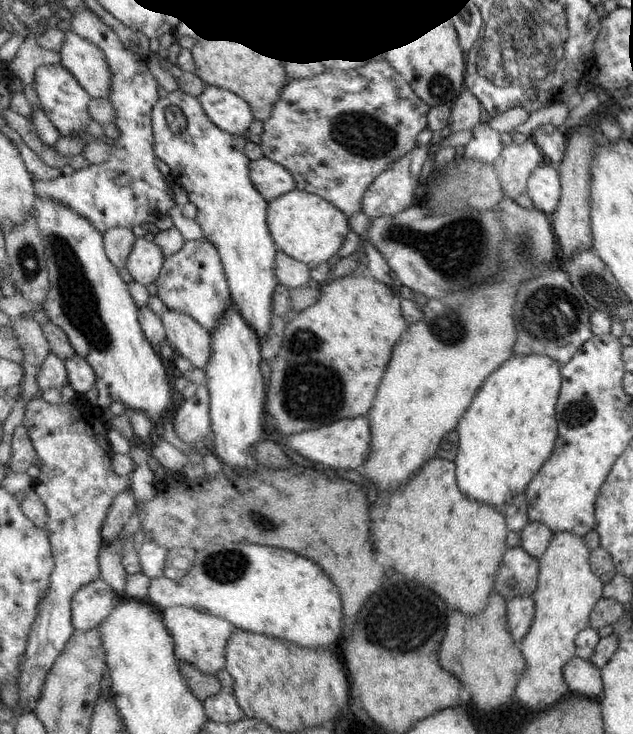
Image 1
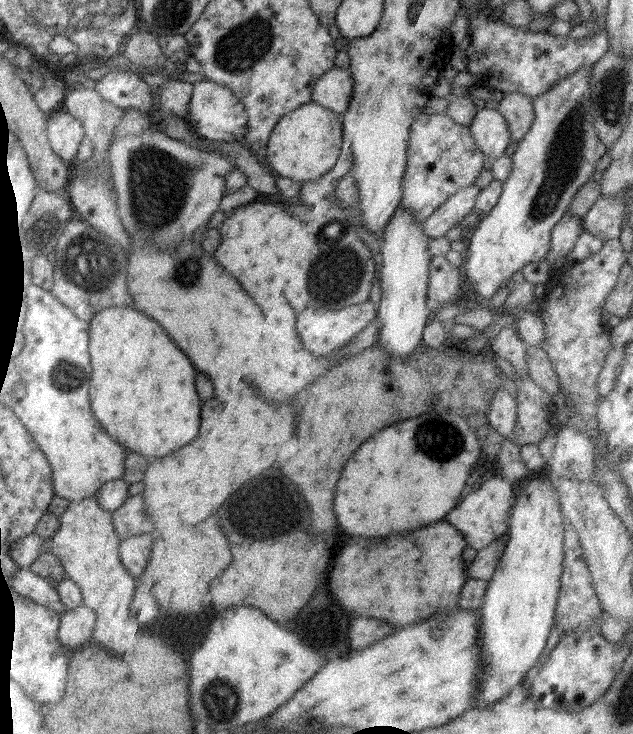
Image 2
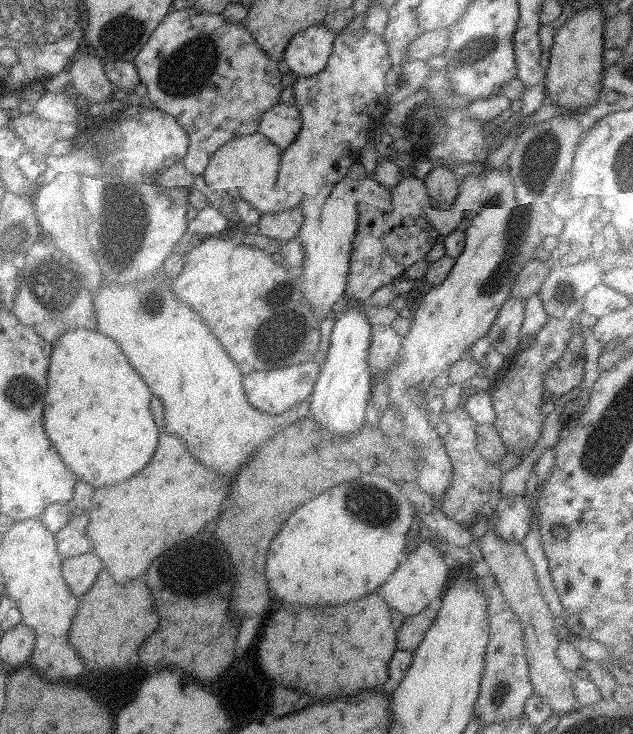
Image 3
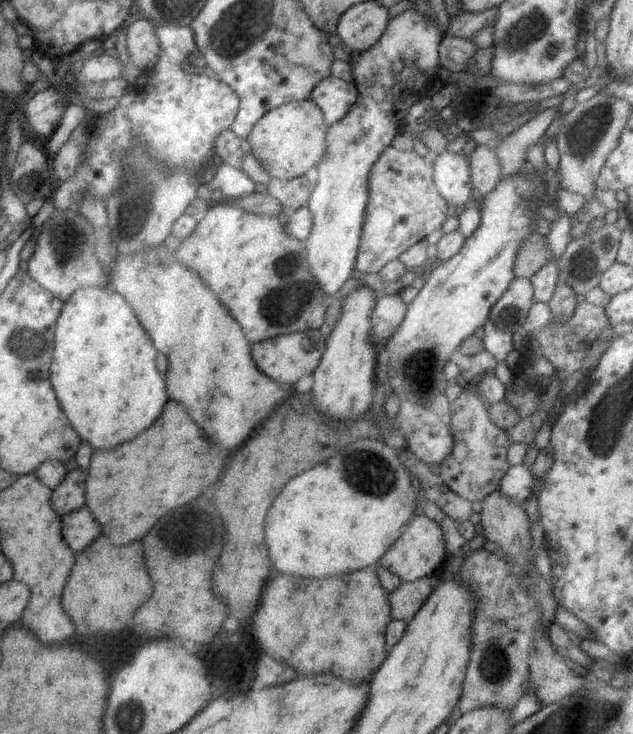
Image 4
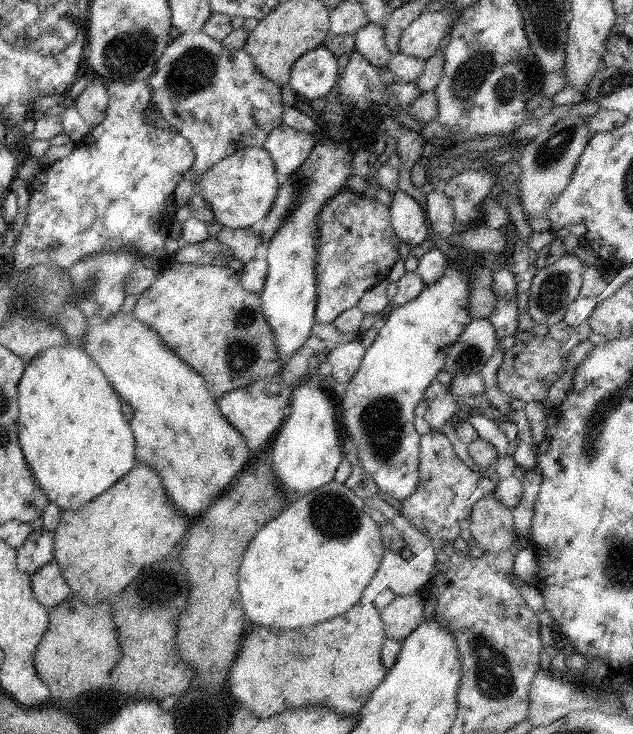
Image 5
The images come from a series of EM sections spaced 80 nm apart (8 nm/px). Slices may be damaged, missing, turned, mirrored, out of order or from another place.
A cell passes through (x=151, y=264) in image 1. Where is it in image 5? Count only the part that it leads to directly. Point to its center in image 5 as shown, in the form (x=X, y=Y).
(x=408, y=220)

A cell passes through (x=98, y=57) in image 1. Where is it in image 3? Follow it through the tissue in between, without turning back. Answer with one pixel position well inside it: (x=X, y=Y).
(x=446, y=0)

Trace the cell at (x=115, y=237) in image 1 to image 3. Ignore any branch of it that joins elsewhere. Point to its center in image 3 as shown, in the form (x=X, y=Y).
(x=440, y=184)

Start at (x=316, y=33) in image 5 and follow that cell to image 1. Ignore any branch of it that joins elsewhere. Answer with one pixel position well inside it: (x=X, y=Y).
(x=223, y=60)

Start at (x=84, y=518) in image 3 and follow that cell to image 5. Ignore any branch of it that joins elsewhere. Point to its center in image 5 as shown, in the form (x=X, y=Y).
(x=38, y=551)

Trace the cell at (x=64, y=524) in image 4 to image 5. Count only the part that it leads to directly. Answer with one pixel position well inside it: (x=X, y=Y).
(x=49, y=587)

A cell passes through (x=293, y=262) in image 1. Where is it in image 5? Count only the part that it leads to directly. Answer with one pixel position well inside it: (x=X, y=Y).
(x=243, y=243)

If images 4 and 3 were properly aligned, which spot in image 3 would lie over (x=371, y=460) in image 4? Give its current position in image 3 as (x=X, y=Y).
(x=367, y=492)

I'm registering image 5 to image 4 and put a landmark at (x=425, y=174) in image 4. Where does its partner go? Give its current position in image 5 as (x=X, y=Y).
(x=383, y=215)

